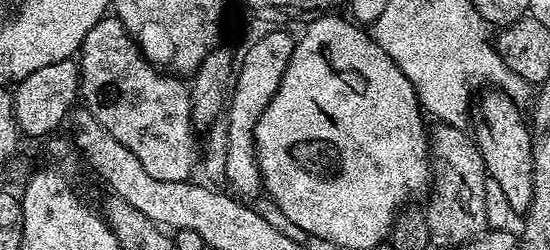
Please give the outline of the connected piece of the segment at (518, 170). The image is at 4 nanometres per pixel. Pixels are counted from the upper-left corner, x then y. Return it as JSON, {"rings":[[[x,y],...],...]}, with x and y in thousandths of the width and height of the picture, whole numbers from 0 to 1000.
{"rings":[[[895,348],[864,392],[862,448],[855,484],[865,496],[862,560],[873,584],[873,632],[880,644],[882,696],[898,728],[905,752],[920,776],[920,800],[927,812],[933,856],[949,860],[964,828],[964,796],[971,784],[971,620],[967,616],[967,520],[962,488],[945,456],[938,428],[940,408],[925,388],[922,372]]]}

